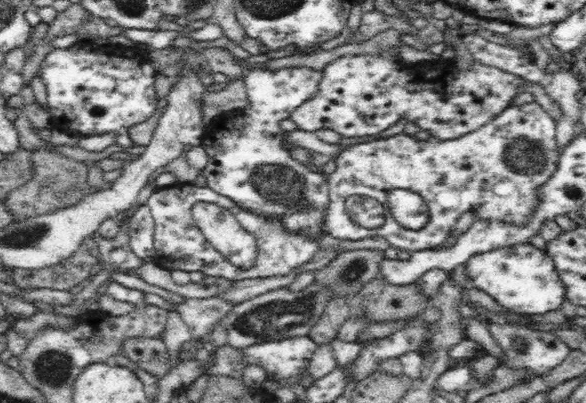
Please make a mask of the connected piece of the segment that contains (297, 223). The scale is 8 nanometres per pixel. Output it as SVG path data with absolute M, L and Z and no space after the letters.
M291 67L283 69L255 68L244 78L247 107L223 112L215 117L204 130L200 147L205 149L208 163L201 171L207 181L207 187L233 199L241 208L245 208L259 216L271 220L281 220L285 229L295 234L307 236L325 235L324 211L329 205L329 188L327 176L321 170L313 172L305 164L291 158L293 145L284 143L284 135L287 131L280 128L279 122L290 117L299 105L310 101L319 92L319 85L323 80L321 70L307 67Z

